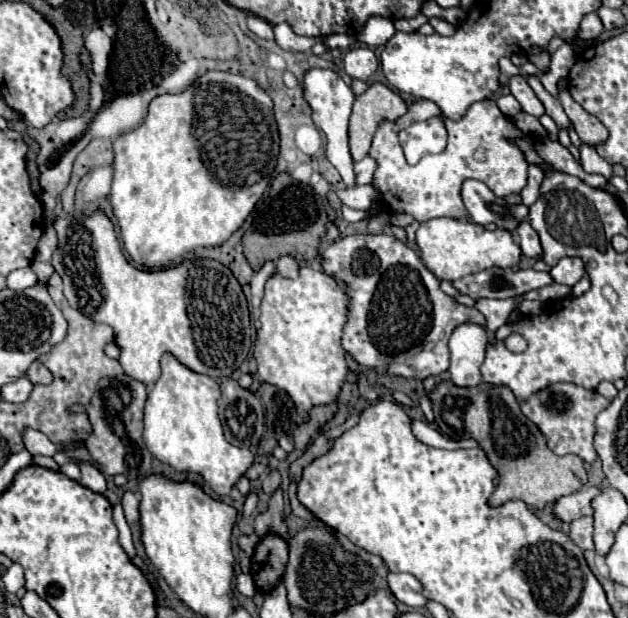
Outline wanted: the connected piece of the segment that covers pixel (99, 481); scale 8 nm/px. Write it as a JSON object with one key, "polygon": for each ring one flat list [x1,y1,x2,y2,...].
{"polygon":[[83,461,83,463,79,463,79,469,81,469,81,473,83,473,81,485,89,487,89,489,95,491,95,493,105,493,105,489,107,489,105,477,103,477,103,473,101,473,95,465,91,465,89,461]]}

